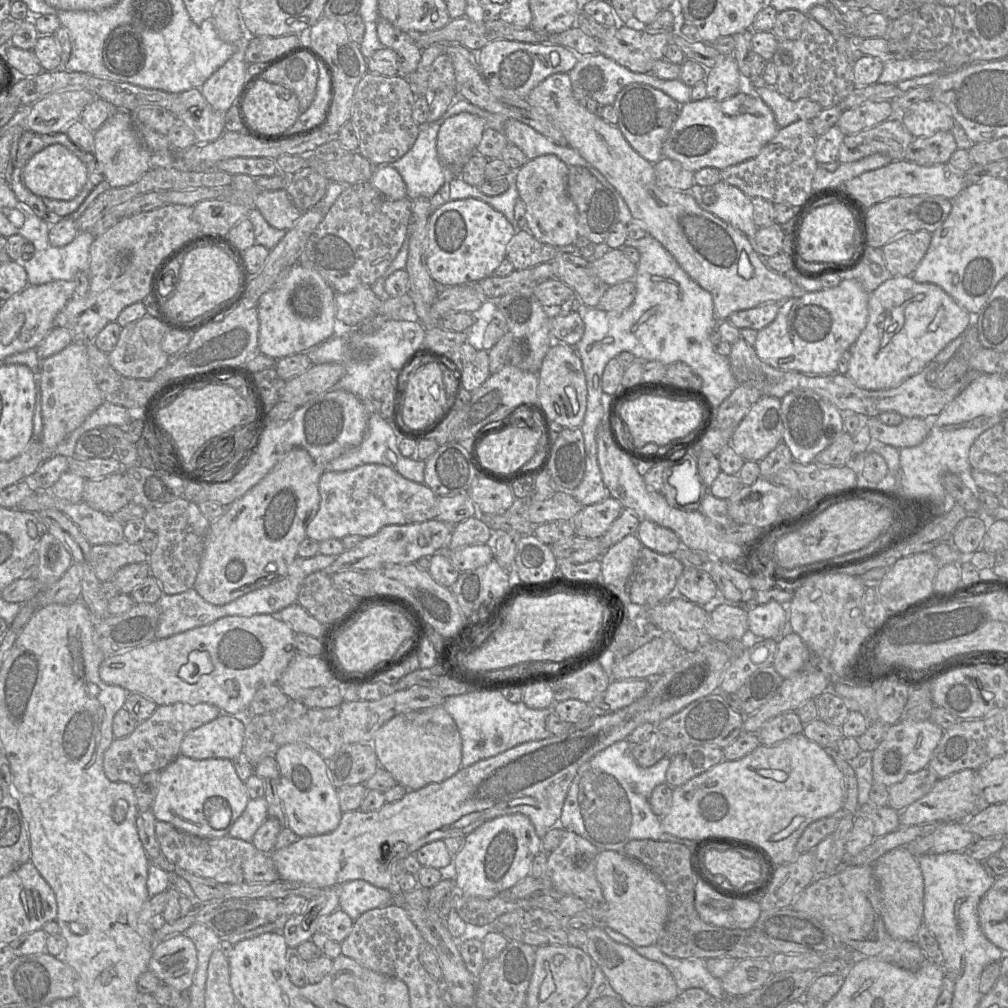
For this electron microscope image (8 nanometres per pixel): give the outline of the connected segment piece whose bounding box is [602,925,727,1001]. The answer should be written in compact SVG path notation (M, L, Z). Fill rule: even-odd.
M602 925L606 934L614 941L633 948L638 954L665 965L673 975L679 992L690 988L701 988L718 1000L727 999L721 979L714 977L706 967L706 959L676 958L663 953L655 944L638 946L623 934Z

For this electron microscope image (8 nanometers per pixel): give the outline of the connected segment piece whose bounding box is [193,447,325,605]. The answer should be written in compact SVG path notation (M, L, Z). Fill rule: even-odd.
M295 447L254 487L229 506L223 506L224 513L210 522L199 571L193 584L193 588L205 601L224 605L250 591L267 586L286 574L297 557L300 543L307 537L308 524L319 509L318 485L324 471L325 467L318 465L305 449Z

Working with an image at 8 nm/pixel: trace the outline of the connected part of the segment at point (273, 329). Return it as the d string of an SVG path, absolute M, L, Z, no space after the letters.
M301 262L293 265L257 302L258 352L279 360L298 353L309 352L335 334L340 333L336 319L335 297L336 292L317 271L302 265Z

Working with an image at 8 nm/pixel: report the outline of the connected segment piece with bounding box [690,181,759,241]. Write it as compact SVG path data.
M719 181L711 188L717 195L717 202L711 205L703 202L703 194L707 187L694 183L690 193L700 203L702 209L741 230L753 241L759 228L754 222L752 199L739 188L724 181Z

